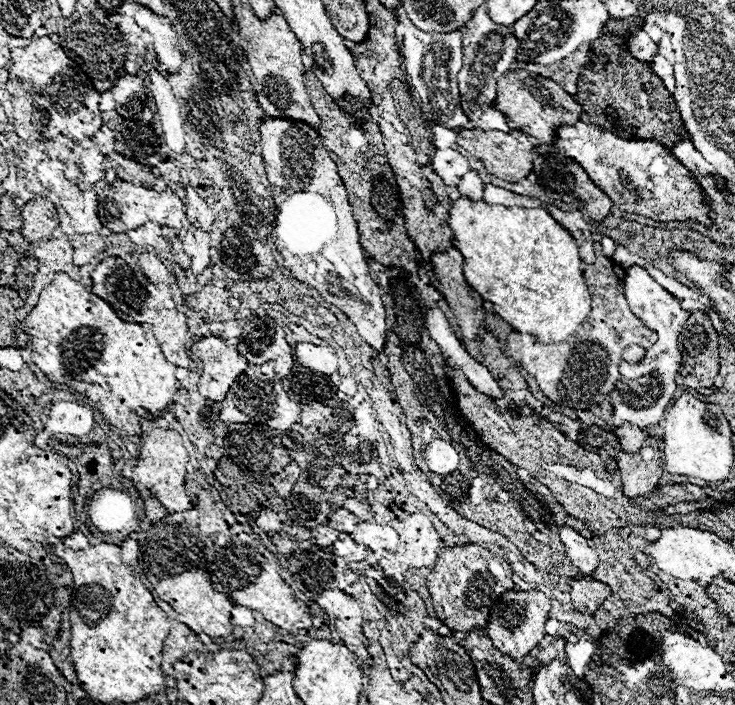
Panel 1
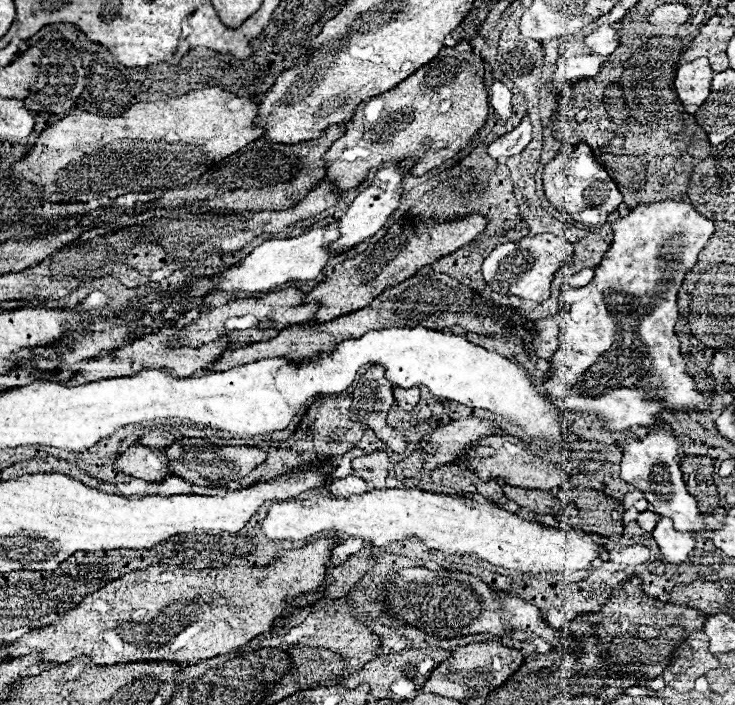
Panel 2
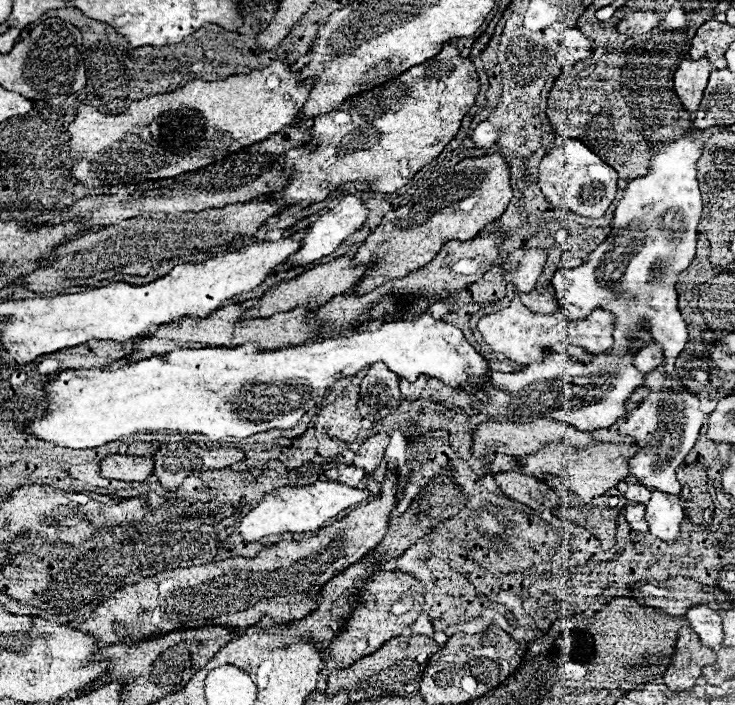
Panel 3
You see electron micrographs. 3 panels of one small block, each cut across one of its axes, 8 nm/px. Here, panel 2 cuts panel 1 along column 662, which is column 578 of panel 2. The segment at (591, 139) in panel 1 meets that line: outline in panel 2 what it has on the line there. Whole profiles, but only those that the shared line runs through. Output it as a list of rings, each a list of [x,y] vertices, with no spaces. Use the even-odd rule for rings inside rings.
[[[578,144],[574,152],[558,154],[554,160],[550,160],[544,168],[542,180],[548,202],[556,208],[564,208],[576,222],[586,226],[606,224],[608,216],[622,204],[622,194],[608,172],[596,162],[588,144]]]

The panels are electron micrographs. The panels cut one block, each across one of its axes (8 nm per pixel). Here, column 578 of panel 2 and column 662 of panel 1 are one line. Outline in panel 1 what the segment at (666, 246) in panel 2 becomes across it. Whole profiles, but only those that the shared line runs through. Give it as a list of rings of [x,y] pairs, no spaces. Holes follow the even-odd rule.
[[[636,264],[626,270],[624,296],[630,304],[630,310],[648,328],[652,328],[658,334],[658,342],[646,350],[646,356],[642,362],[632,364],[630,368],[622,368],[620,364],[620,380],[618,380],[620,388],[612,390],[612,394],[608,396],[608,402],[614,406],[614,416],[612,416],[614,426],[620,426],[622,422],[630,422],[644,430],[646,426],[658,424],[662,420],[662,414],[676,392],[676,374],[682,366],[678,336],[692,310],[684,310],[676,296],[664,290],[658,282],[650,278],[650,274],[642,266],[636,266]]]

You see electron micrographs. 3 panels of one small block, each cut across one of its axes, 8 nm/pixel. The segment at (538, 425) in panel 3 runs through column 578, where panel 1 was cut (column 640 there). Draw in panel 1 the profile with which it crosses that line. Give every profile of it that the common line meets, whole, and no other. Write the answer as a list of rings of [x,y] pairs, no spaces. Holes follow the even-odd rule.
[[[628,422],[622,424],[622,426],[618,426],[618,428],[614,428],[614,434],[618,436],[620,448],[624,452],[636,452],[636,450],[640,450],[640,446],[644,444],[644,440],[648,438],[646,432],[642,432],[640,428],[634,428]]]

